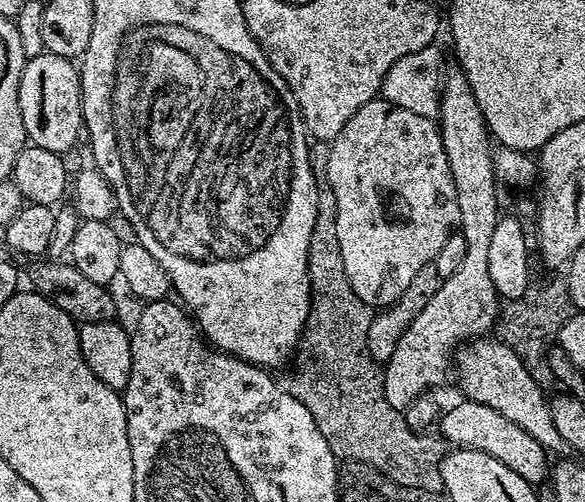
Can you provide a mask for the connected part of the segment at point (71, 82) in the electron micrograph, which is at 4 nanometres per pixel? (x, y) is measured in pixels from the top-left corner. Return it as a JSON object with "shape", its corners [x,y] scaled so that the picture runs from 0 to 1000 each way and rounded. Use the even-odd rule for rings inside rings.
{"shape":[[[75,100],[68,112],[51,114],[39,129],[32,165],[36,243],[46,261],[48,281],[70,299],[103,307],[133,283],[144,261],[142,189],[135,169],[135,135],[123,122]]]}

